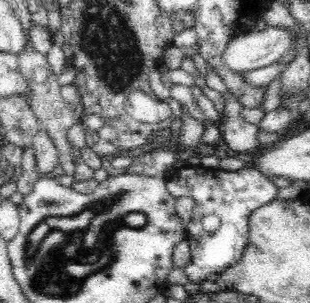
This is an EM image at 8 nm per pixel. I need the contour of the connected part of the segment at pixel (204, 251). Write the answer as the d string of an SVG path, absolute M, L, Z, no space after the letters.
M199 165L182 166L166 179L167 189L176 199L192 197L196 203L187 225L191 247L190 263L184 267L188 281L202 283L210 274L222 273L237 264L249 239L249 218L262 206L275 200L278 187L262 171L245 166L237 171L207 169Z

